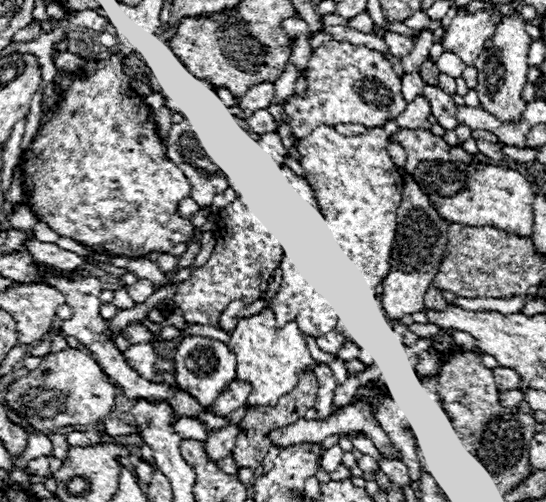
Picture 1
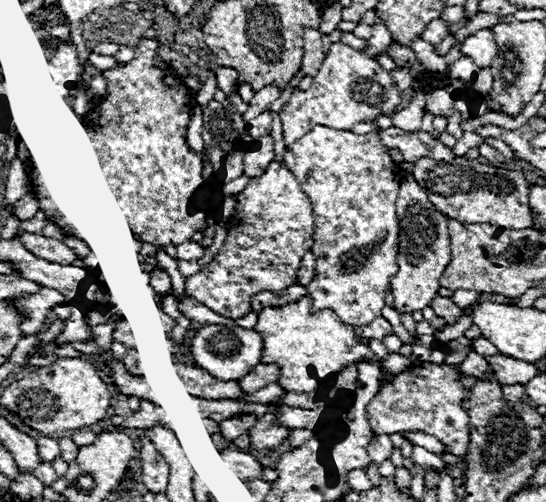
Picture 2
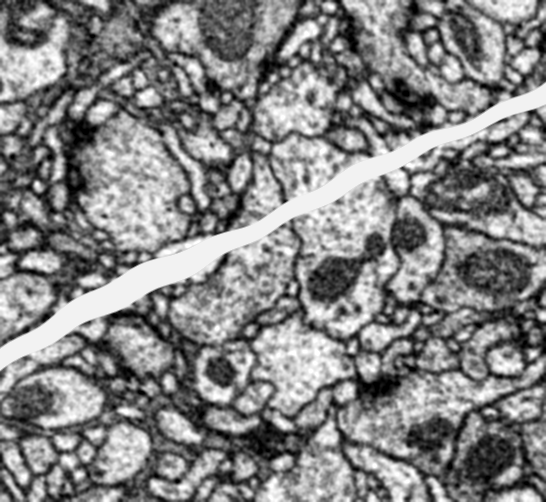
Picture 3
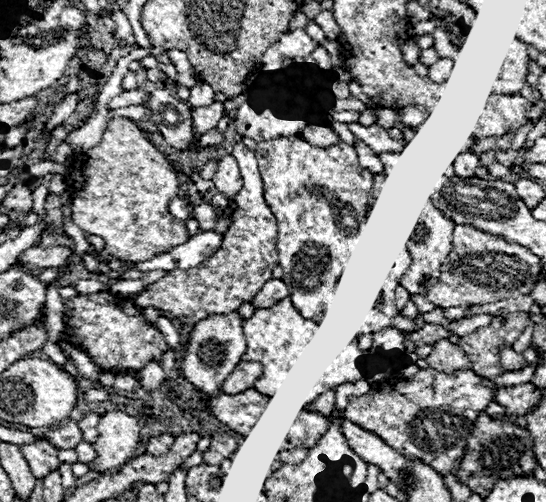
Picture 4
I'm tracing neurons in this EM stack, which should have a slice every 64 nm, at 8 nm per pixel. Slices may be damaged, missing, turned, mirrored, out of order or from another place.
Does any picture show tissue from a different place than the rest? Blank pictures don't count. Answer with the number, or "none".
none

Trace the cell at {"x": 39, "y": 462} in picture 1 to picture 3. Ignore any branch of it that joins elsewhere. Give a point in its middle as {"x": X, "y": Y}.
{"x": 57, "y": 475}

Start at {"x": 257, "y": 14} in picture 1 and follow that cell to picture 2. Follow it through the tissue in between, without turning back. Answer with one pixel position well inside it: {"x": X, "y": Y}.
{"x": 263, "y": 35}

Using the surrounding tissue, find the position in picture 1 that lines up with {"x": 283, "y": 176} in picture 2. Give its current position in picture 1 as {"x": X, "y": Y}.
{"x": 292, "y": 176}

